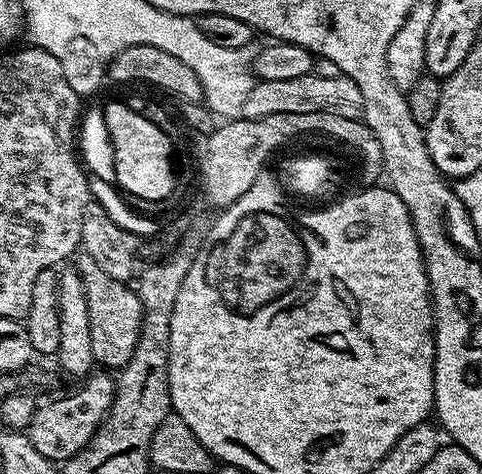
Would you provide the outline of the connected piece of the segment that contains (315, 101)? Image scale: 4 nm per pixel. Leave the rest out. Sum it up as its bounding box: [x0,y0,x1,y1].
[242,72,364,120]

